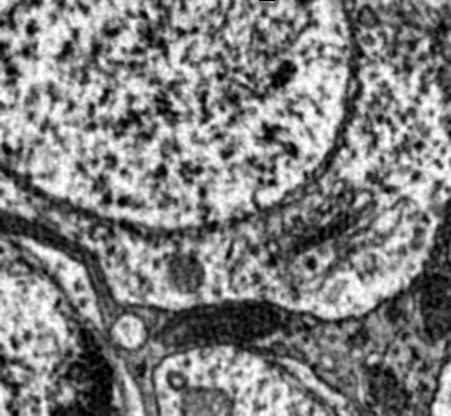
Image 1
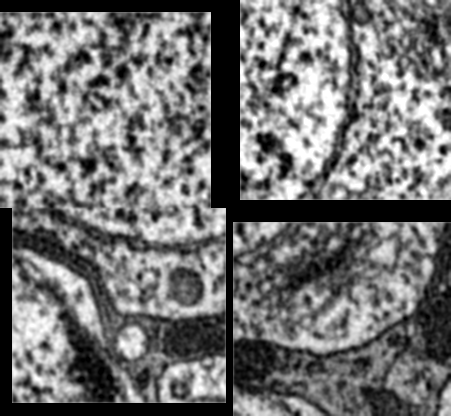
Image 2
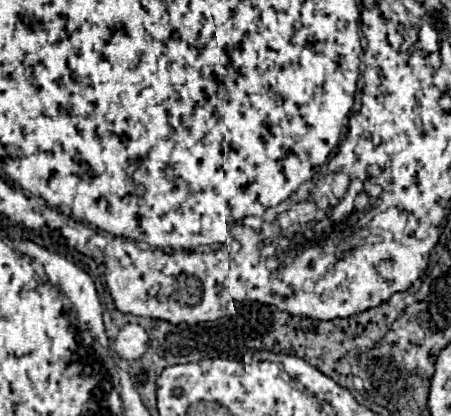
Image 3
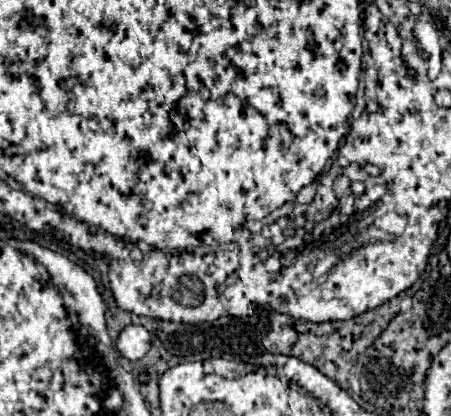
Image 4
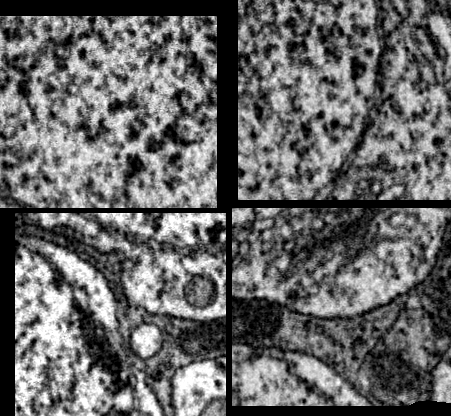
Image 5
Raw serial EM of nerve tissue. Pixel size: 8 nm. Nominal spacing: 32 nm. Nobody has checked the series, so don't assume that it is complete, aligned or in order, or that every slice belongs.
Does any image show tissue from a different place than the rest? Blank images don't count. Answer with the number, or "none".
none

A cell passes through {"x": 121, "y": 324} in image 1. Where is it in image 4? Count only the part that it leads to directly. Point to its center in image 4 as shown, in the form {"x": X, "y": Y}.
{"x": 134, "y": 342}

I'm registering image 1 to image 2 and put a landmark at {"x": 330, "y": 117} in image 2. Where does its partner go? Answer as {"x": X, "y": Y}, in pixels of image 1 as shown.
{"x": 334, "y": 112}

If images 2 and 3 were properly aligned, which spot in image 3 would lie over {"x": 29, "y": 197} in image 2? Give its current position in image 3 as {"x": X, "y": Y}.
{"x": 63, "y": 168}

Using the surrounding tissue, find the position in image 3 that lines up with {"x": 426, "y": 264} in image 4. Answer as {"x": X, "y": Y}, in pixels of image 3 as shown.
{"x": 427, "y": 262}

